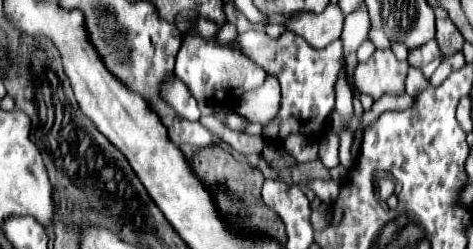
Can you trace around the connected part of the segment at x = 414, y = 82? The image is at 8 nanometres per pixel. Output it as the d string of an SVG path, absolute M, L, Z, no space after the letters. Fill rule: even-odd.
M410 67L408 77L406 77L406 89L416 89L414 95L418 95L426 87L428 87L428 79L422 75L422 71L416 67Z

